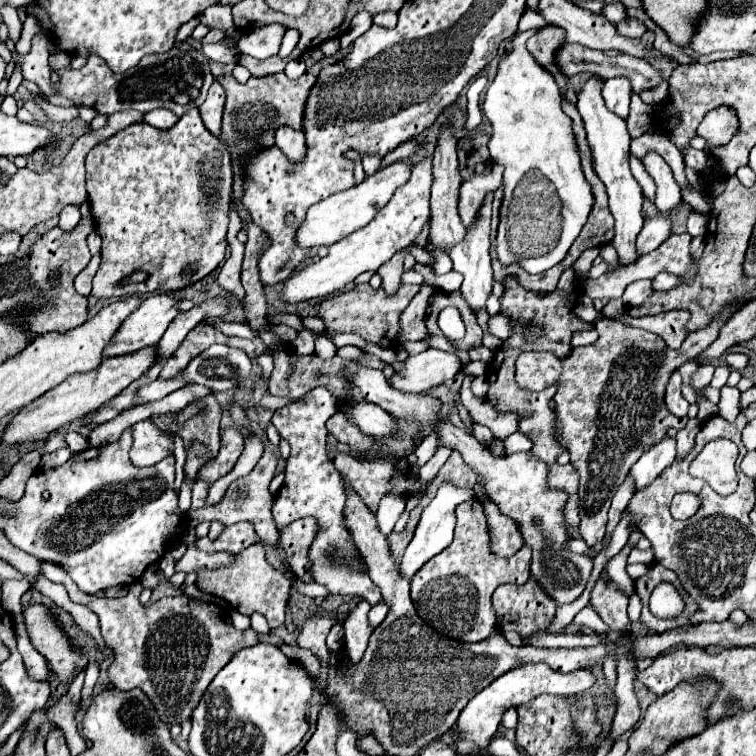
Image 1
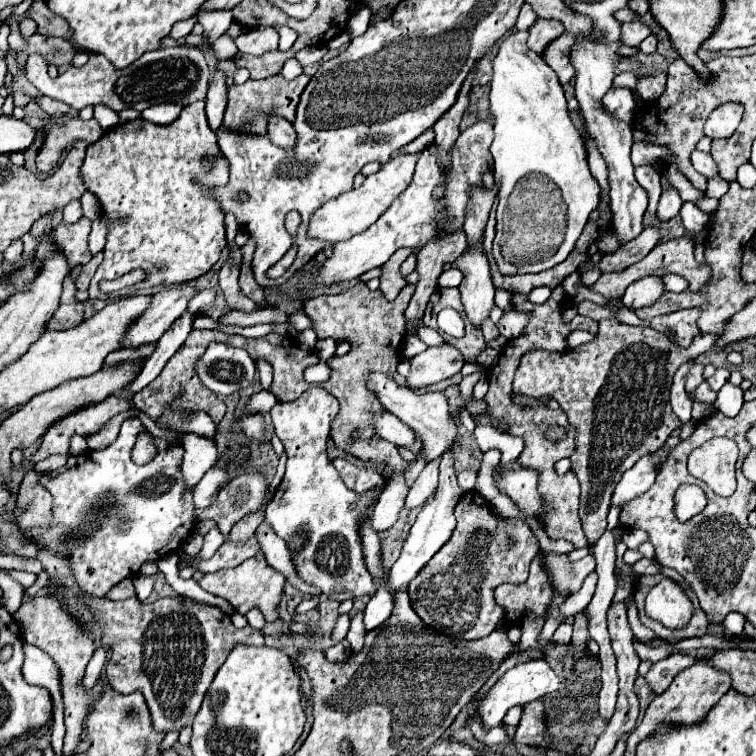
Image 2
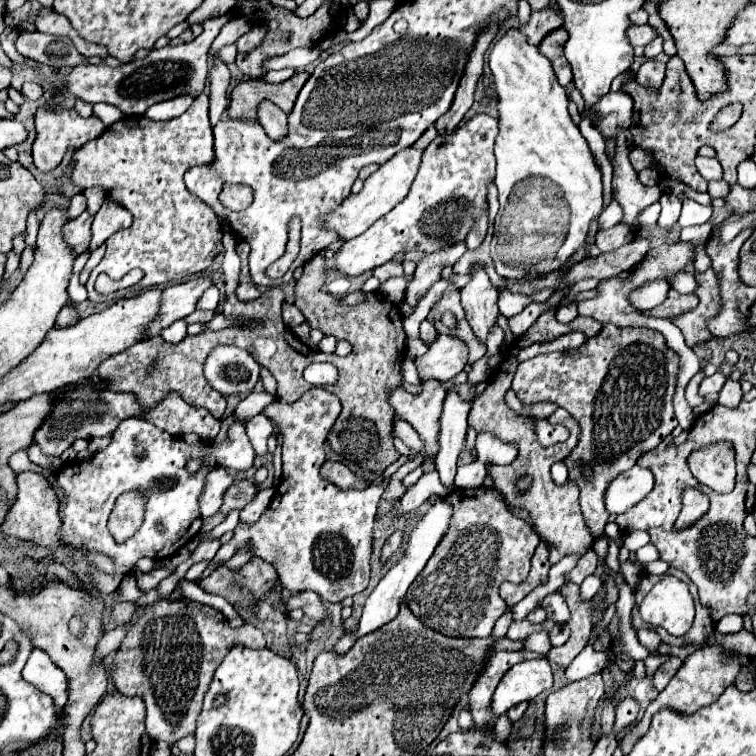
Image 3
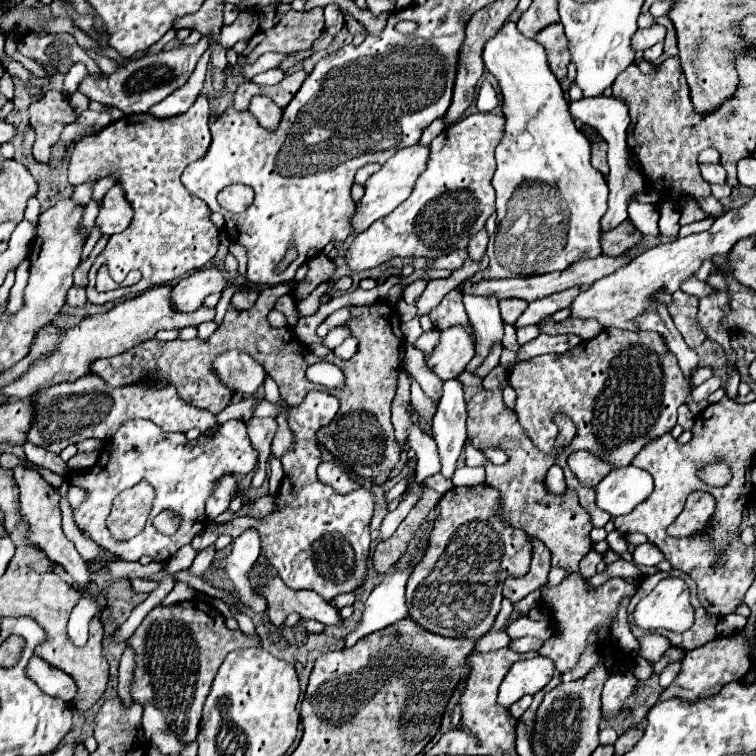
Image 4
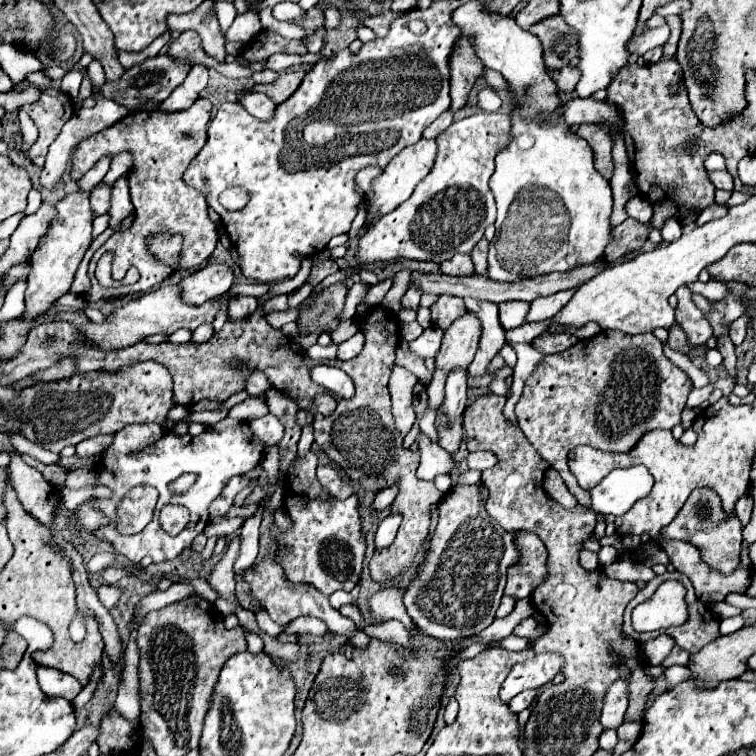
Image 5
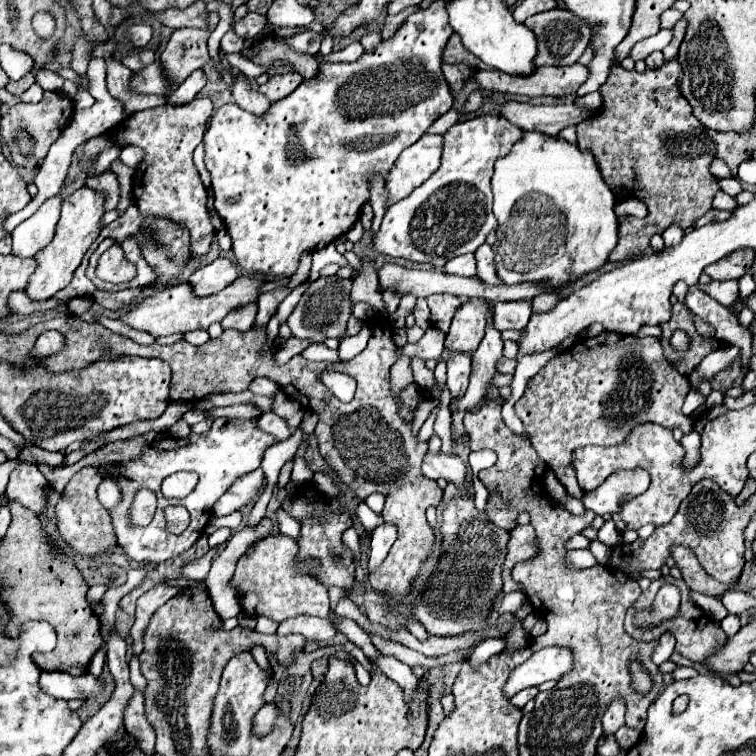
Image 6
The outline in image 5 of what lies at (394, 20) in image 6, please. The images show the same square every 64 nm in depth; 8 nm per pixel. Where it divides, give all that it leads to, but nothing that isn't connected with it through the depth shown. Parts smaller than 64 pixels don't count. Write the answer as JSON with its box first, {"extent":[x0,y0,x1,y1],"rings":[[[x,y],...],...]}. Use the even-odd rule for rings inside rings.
{"extent":[366,12,402,36],"rings":[[[384,12],[384,14],[378,14],[378,16],[374,16],[374,18],[366,18],[366,26],[368,28],[372,28],[374,32],[376,32],[376,36],[386,36],[388,34],[388,30],[390,30],[390,24],[398,18],[398,16],[402,16],[402,14],[394,14],[394,12]]]}

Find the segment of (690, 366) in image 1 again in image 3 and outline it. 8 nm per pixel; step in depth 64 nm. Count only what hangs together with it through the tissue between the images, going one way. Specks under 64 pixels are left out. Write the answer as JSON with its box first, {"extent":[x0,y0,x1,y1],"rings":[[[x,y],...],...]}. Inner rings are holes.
{"extent":[685,369,704,408],"rings":[[[700,369],[697,374],[695,374],[685,389],[685,398],[691,408],[695,408],[703,403],[704,398],[699,396],[698,388],[702,380],[704,379],[703,369]]]}

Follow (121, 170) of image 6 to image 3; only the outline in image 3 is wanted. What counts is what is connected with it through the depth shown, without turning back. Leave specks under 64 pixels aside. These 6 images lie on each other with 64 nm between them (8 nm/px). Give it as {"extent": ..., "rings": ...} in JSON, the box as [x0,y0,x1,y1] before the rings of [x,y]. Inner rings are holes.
{"extent":[90,198,132,250],"rings":[[[106,198],[98,214],[94,216],[92,224],[92,240],[90,240],[90,250],[96,250],[102,242],[106,242],[114,232],[124,230],[132,224],[132,214],[116,204],[112,198]]]}

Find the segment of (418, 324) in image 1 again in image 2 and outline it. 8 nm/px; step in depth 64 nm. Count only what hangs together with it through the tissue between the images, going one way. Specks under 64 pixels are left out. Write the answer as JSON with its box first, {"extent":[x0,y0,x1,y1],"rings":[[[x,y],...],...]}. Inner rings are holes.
{"extent":[406,68,478,324],"rings":[[[472,68],[458,92],[454,106],[434,124],[434,132],[436,132],[434,144],[440,148],[440,158],[442,158],[444,166],[448,166],[448,148],[452,148],[452,144],[456,142],[456,136],[460,136],[458,126],[460,126],[462,114],[470,106],[470,90],[472,90],[472,82],[474,82],[476,74],[478,74],[478,68]],[[456,232],[456,236],[444,236],[444,240],[436,240],[436,244],[426,244],[418,252],[416,272],[420,276],[416,290],[406,308],[406,320],[414,320],[420,324],[420,316],[426,310],[428,298],[438,286],[438,276],[444,272],[444,264],[454,264],[454,260],[466,250],[464,232]]]}

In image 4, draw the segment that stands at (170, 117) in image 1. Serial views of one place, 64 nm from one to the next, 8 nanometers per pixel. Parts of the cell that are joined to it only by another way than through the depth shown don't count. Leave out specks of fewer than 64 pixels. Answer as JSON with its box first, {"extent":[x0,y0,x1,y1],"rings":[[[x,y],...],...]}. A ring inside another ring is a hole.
{"extent":[150,12,260,118],"rings":[[[240,12],[232,24],[222,26],[222,32],[220,32],[222,36],[218,38],[218,42],[224,48],[232,48],[238,40],[250,40],[258,32],[258,28],[260,26],[258,26],[258,14],[256,12]],[[207,50],[200,60],[198,60],[192,76],[188,78],[188,84],[180,86],[176,92],[172,92],[172,94],[170,94],[168,98],[164,98],[160,104],[152,106],[152,108],[150,108],[150,114],[160,114],[160,116],[166,116],[166,118],[168,118],[168,116],[176,116],[176,114],[186,112],[186,110],[194,104],[194,100],[198,98],[198,94],[200,94],[202,88],[204,88],[210,54],[210,50]]]}

